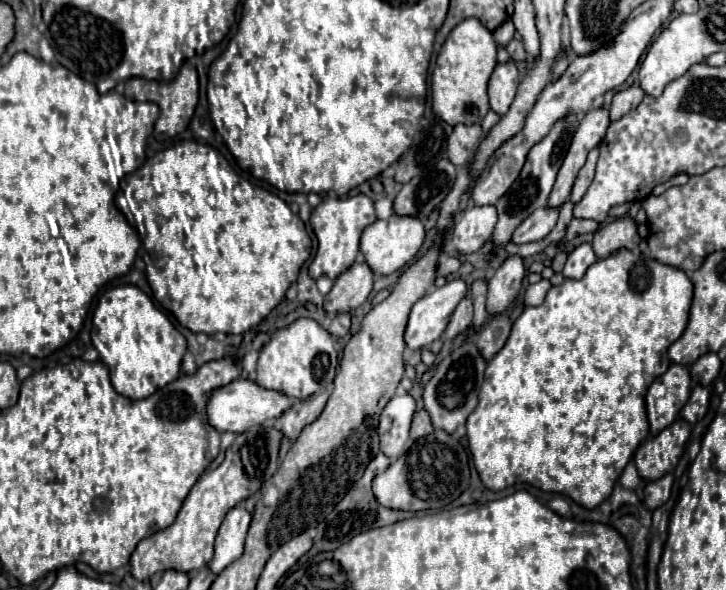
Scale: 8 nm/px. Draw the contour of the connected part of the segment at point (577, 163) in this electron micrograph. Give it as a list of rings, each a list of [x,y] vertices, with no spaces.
[[[607,108],[589,110],[585,114],[585,118],[579,122],[579,128],[573,136],[571,148],[569,148],[565,160],[563,160],[563,166],[557,174],[557,182],[555,182],[553,192],[549,196],[551,206],[561,206],[569,198],[571,186],[577,178],[577,172],[585,164],[585,158],[587,158],[589,150],[593,150],[603,140],[609,124],[611,124],[611,120],[609,120],[609,110]]]

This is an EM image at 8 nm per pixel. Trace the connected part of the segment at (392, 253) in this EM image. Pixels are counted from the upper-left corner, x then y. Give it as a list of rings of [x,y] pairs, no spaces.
[[[393,214],[391,218],[377,220],[369,228],[365,228],[365,232],[361,234],[361,254],[367,262],[367,266],[373,270],[373,274],[387,276],[411,262],[411,258],[419,252],[423,238],[425,238],[425,230],[423,230],[421,220],[413,220],[411,216]]]

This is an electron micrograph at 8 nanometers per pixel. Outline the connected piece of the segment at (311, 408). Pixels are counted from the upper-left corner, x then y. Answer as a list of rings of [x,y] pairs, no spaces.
[[[321,392],[317,396],[313,396],[313,400],[309,400],[309,404],[301,404],[299,400],[293,402],[293,406],[289,410],[285,410],[277,422],[275,422],[275,428],[281,430],[281,434],[285,438],[289,438],[291,442],[297,440],[297,436],[301,434],[301,430],[311,424],[313,420],[319,418],[319,414],[323,412],[325,404],[327,404],[327,398],[329,394],[327,392]]]

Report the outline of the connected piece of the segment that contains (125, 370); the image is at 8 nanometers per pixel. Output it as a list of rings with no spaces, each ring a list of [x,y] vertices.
[[[115,286],[103,292],[99,298],[97,310],[93,314],[93,330],[91,330],[91,340],[95,350],[99,352],[101,362],[109,368],[111,374],[111,384],[113,388],[131,400],[143,400],[151,396],[153,392],[165,388],[169,382],[177,380],[181,372],[181,360],[187,352],[187,342],[183,334],[171,324],[171,320],[155,308],[155,304],[149,300],[147,294],[143,294],[137,286]]]

